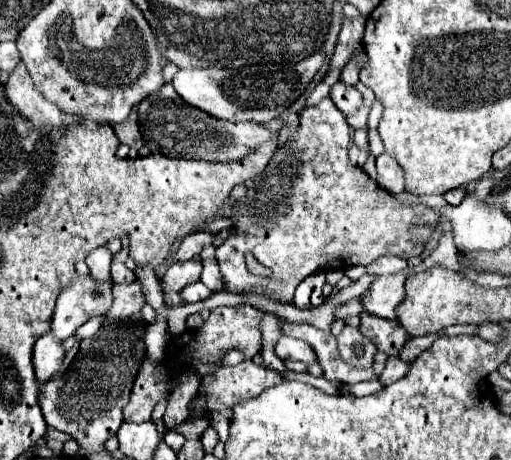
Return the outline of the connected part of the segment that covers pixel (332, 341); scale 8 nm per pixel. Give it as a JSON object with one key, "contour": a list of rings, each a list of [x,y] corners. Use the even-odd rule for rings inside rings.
{"contour":[[[280,316],[280,324],[282,324],[282,332],[294,338],[300,338],[304,342],[308,342],[312,346],[312,350],[318,356],[318,362],[324,370],[324,378],[328,380],[336,380],[342,384],[354,384],[354,382],[364,382],[364,380],[378,380],[378,374],[372,370],[372,366],[368,368],[354,368],[348,362],[344,362],[340,358],[338,346],[336,346],[336,338],[330,330],[318,330],[310,324],[296,324],[290,322],[286,318]]]}

